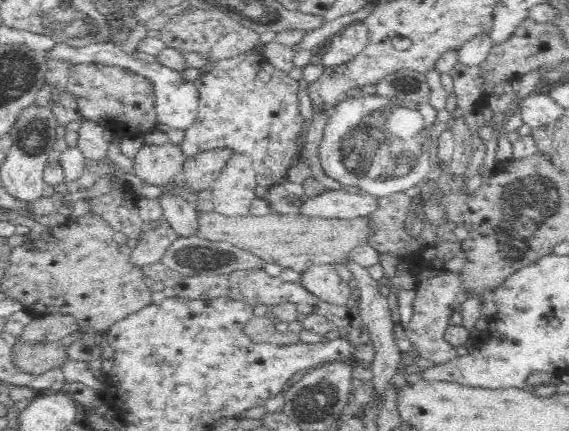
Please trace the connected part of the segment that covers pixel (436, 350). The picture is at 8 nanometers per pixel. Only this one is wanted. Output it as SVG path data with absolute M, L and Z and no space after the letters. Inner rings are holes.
M441 269L441 273L432 278L425 277L423 281L419 281L416 290L417 297L412 305L413 315L409 325L404 329L404 334L413 342L420 357L436 364L456 359L459 356L457 349L445 339L444 333L449 326L451 315L469 298L460 285L460 274Z

